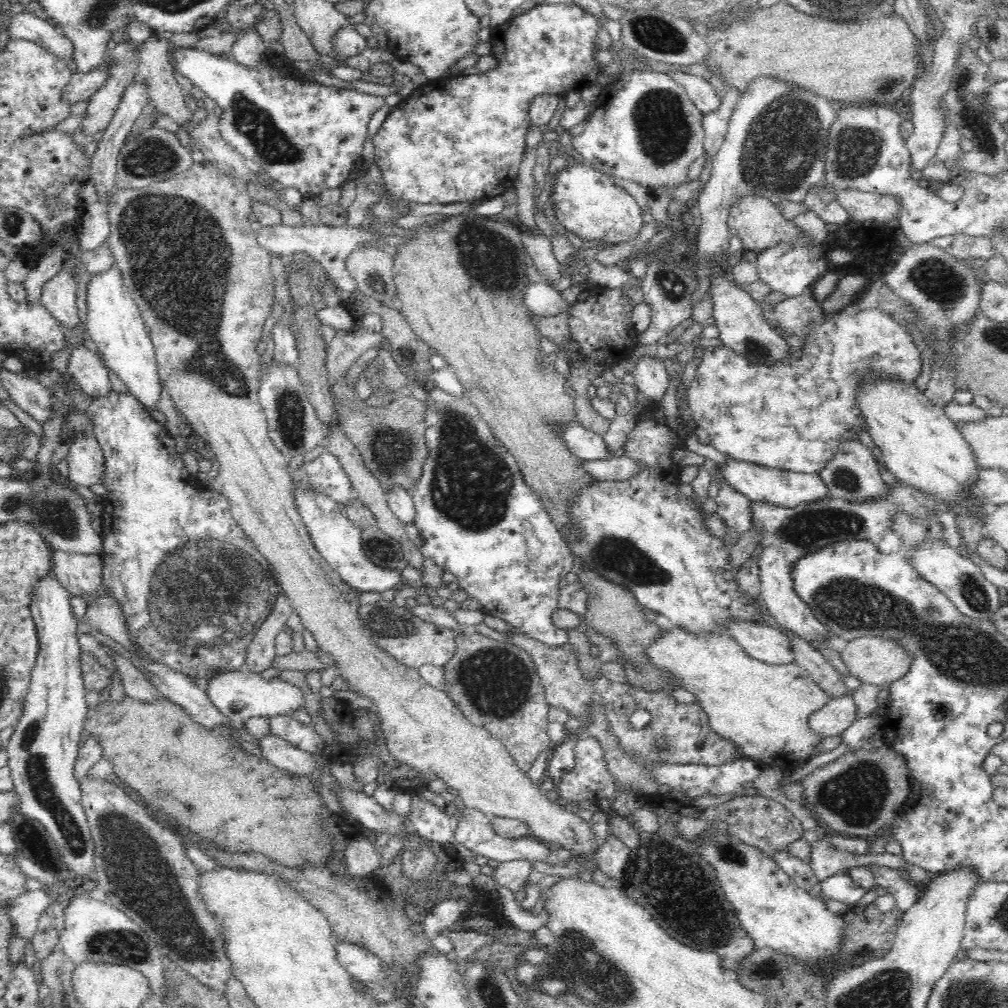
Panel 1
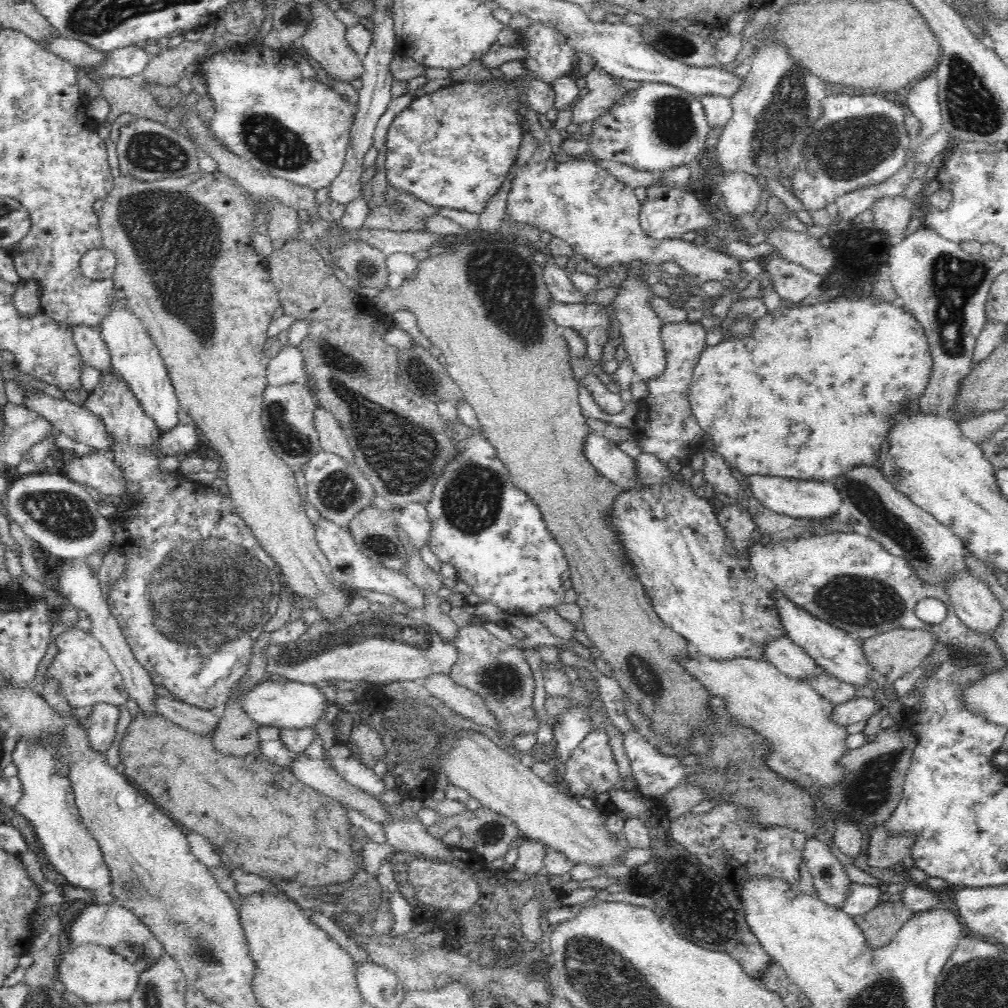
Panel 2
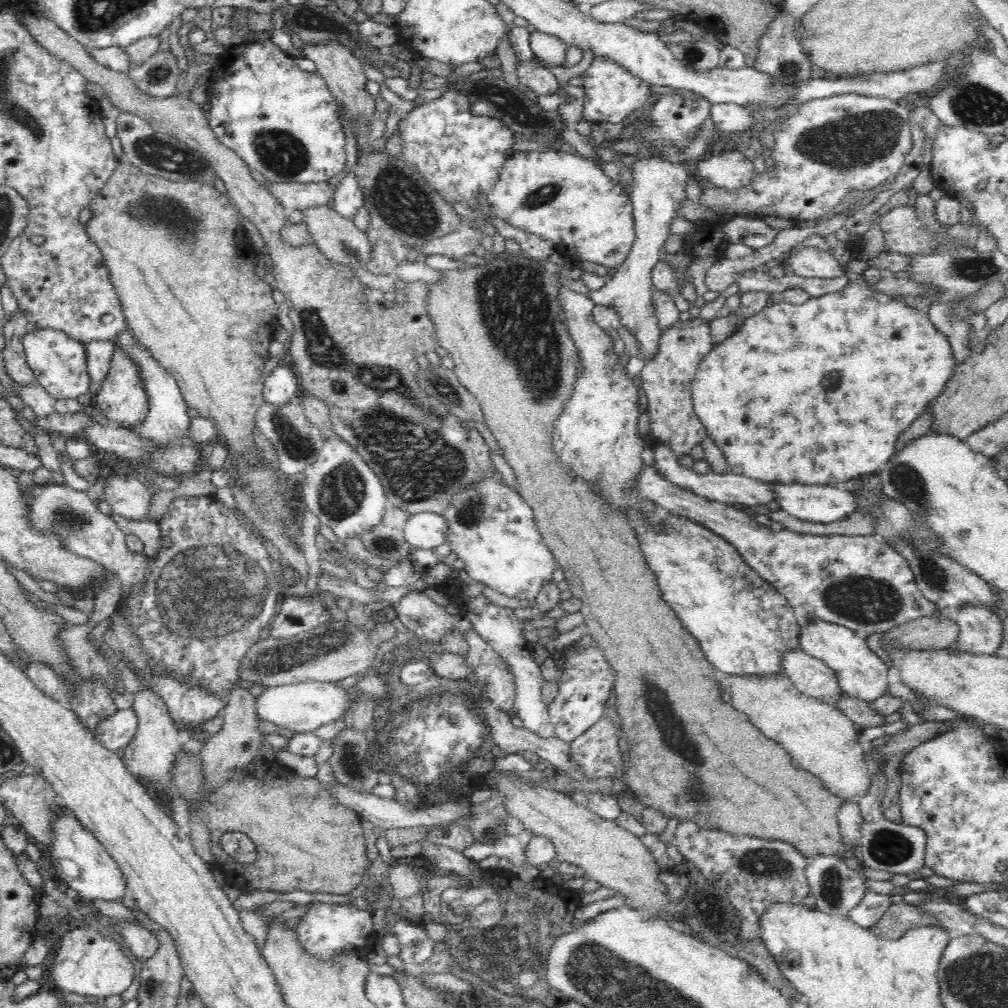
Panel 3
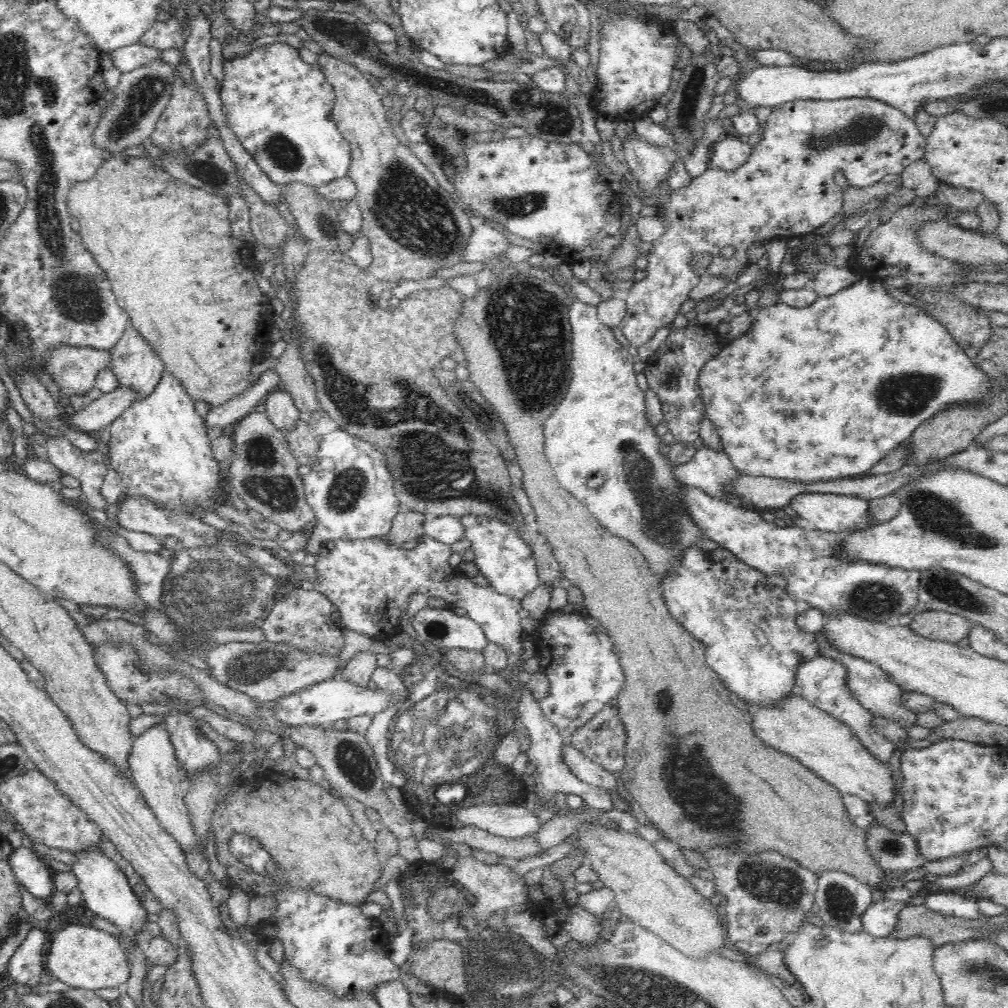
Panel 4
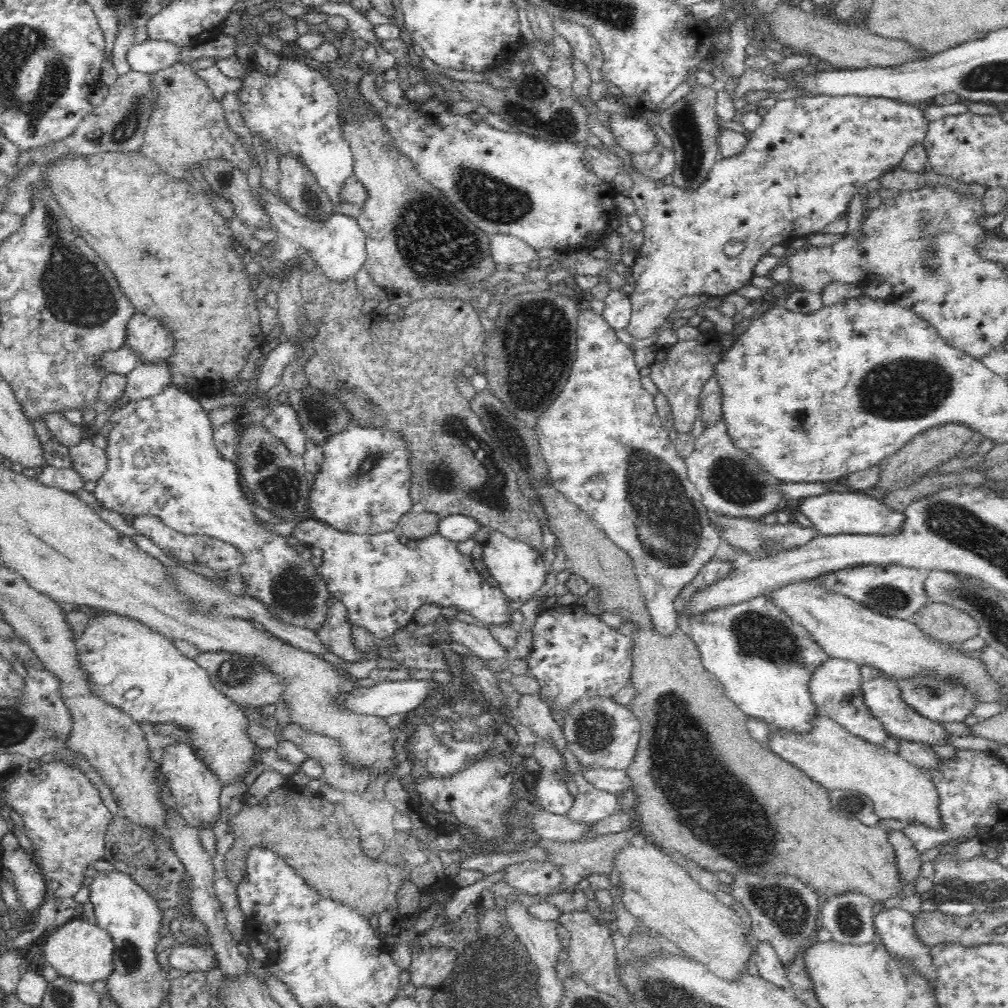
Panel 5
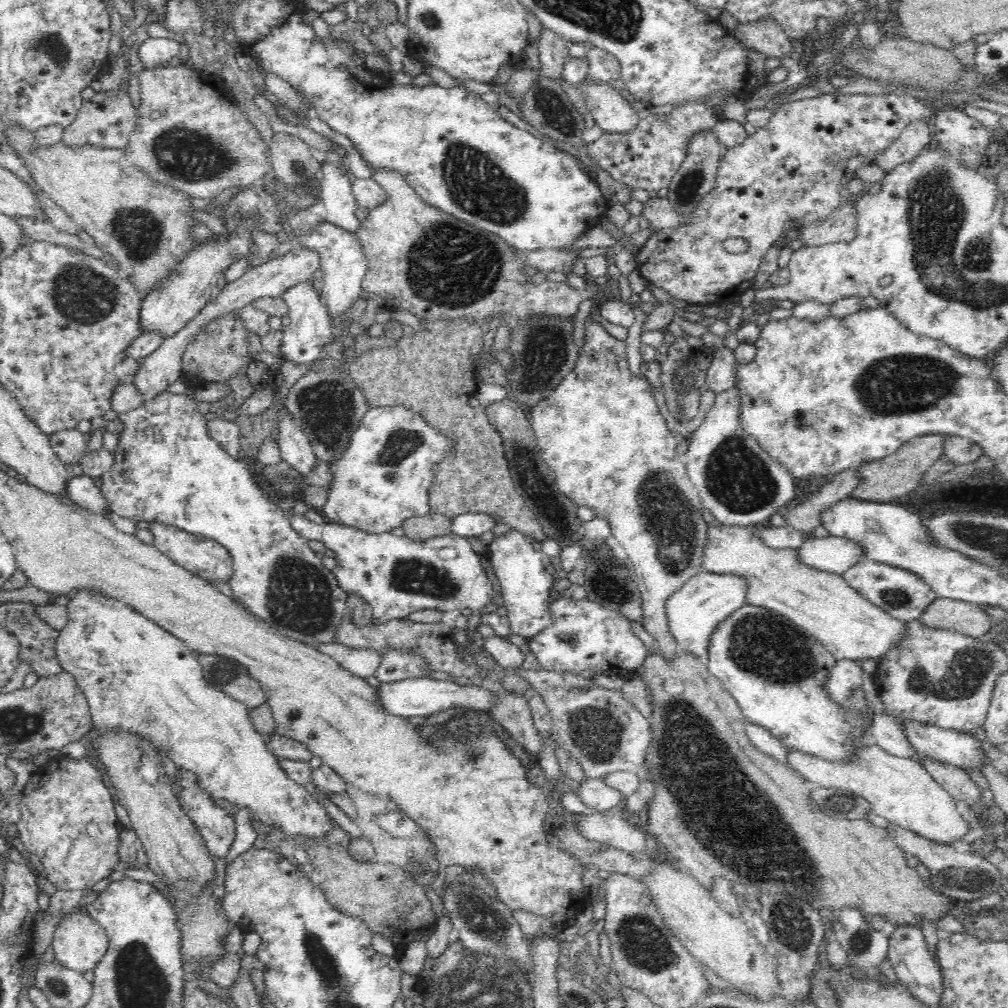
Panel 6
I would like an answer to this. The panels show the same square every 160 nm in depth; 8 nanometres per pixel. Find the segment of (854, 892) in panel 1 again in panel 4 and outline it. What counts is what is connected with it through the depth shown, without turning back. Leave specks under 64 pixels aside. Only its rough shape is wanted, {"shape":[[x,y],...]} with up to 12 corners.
{"shape":[[873,901],[862,916],[865,932],[891,938],[904,901]]}

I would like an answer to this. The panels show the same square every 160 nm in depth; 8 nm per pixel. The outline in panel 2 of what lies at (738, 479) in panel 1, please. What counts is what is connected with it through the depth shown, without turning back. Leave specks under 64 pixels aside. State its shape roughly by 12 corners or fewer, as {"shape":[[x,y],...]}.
{"shape":[[748,476],[753,496],[794,518],[826,520],[843,500],[832,482]]}

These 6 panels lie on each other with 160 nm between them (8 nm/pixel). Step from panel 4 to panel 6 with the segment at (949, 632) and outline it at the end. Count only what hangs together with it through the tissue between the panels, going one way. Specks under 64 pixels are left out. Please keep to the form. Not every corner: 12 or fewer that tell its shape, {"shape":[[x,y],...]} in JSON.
{"shape":[[940,597],[920,620],[982,637],[993,626],[982,606]]}

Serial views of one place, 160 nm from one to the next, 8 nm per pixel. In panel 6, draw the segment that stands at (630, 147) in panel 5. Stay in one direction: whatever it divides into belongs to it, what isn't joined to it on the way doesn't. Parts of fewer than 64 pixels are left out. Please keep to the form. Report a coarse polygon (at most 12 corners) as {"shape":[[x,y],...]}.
{"shape":[[600,79],[576,86],[602,130],[630,132],[639,114],[622,90]]}

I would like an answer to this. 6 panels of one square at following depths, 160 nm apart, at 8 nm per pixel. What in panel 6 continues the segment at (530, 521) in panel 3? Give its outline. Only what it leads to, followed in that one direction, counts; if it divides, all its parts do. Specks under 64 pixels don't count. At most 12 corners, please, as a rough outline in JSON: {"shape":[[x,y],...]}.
{"shape":[[512,529],[486,556],[510,632],[529,640],[554,624],[554,564]]}

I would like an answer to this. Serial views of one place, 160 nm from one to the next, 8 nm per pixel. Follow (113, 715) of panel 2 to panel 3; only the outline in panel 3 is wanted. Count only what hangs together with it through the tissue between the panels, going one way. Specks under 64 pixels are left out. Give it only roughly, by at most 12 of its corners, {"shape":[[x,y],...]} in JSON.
{"shape":[[132,707],[100,722],[97,740],[116,751],[134,738]]}

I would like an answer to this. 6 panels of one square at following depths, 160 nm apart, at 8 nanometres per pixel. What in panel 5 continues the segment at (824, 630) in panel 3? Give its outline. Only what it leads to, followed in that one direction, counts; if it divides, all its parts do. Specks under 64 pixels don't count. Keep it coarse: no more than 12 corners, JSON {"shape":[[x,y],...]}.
{"shape":[[862,665],[864,700],[885,731],[928,746],[951,733],[920,716],[895,679]]}

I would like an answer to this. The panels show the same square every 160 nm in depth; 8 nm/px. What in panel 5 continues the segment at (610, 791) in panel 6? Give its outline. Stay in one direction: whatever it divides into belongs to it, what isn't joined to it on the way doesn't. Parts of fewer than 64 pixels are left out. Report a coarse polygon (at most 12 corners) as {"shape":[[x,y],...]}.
{"shape":[[569,749],[565,768],[578,785],[570,819],[595,824],[615,814],[621,796],[585,778]]}

